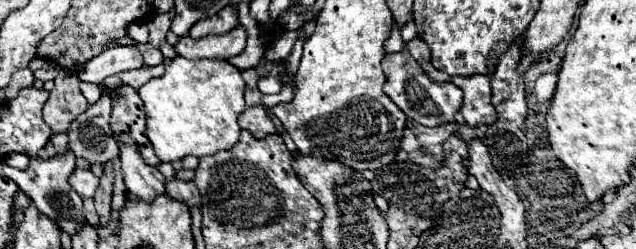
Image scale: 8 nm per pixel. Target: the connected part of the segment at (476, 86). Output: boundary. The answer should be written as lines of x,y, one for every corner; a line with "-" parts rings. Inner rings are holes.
454,77
454,83
464,91
464,111
460,111
470,127
492,125
496,109
492,105
492,87
488,77

